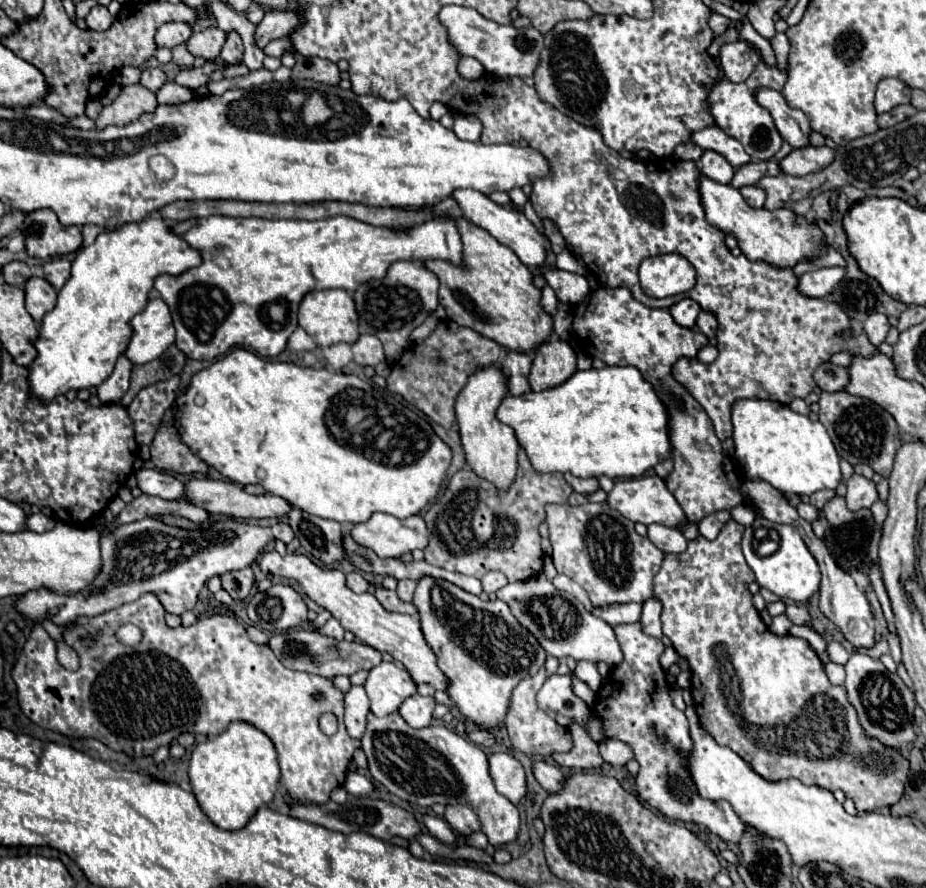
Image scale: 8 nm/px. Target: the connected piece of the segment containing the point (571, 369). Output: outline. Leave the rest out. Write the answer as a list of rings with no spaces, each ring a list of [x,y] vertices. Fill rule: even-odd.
[[[561,339],[543,343],[533,359],[529,385],[531,391],[543,391],[565,383],[577,371],[575,351]]]

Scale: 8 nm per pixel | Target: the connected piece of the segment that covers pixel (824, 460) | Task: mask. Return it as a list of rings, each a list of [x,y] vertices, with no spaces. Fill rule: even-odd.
[[[739,399],[733,405],[735,457],[749,479],[763,479],[791,495],[811,495],[819,489],[837,489],[843,481],[835,445],[819,421],[791,411],[775,401]]]

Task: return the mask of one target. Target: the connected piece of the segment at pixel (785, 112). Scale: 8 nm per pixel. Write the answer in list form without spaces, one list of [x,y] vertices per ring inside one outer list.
[[[765,87],[759,89],[757,103],[763,105],[765,109],[769,109],[783,141],[787,141],[793,149],[801,149],[801,147],[809,145],[811,127],[809,127],[807,117],[803,115],[803,111],[791,109],[779,91],[765,89]]]

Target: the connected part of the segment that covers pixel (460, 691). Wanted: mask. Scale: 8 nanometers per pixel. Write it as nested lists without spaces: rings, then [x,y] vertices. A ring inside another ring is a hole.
[[[425,577],[417,581],[417,589],[413,593],[413,605],[419,609],[421,615],[421,629],[423,635],[437,655],[439,669],[449,677],[449,697],[455,701],[459,711],[471,719],[477,725],[483,725],[487,729],[497,729],[503,725],[503,717],[509,709],[511,691],[517,687],[519,681],[525,677],[535,675],[543,665],[547,653],[537,643],[537,639],[521,627],[521,623],[515,619],[515,615],[509,611],[509,605],[505,601],[483,601],[477,595],[471,595],[463,591],[461,587],[445,581],[445,579],[433,579]]]

